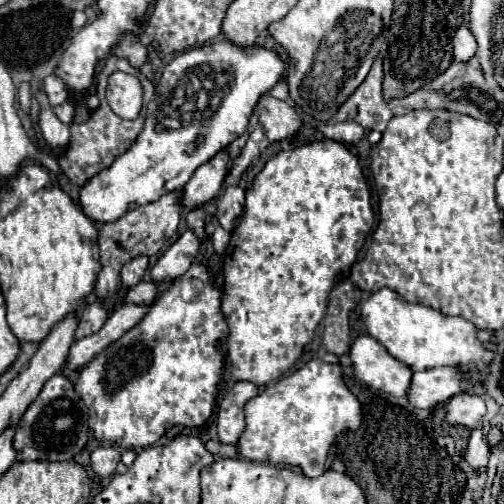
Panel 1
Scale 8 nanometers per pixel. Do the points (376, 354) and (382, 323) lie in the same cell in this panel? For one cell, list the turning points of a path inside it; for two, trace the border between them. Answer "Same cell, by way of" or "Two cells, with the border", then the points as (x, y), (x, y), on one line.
Two cells, with the border (367, 333), (373, 339), (379, 341), (395, 359), (410, 365), (414, 372)

